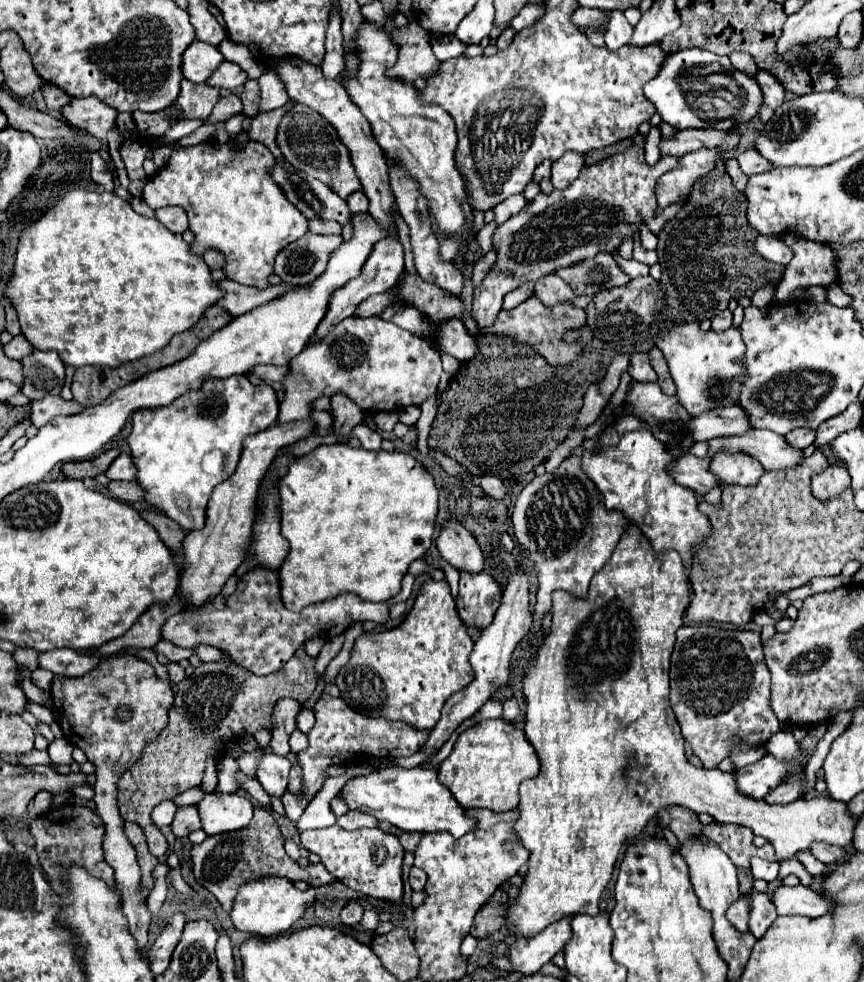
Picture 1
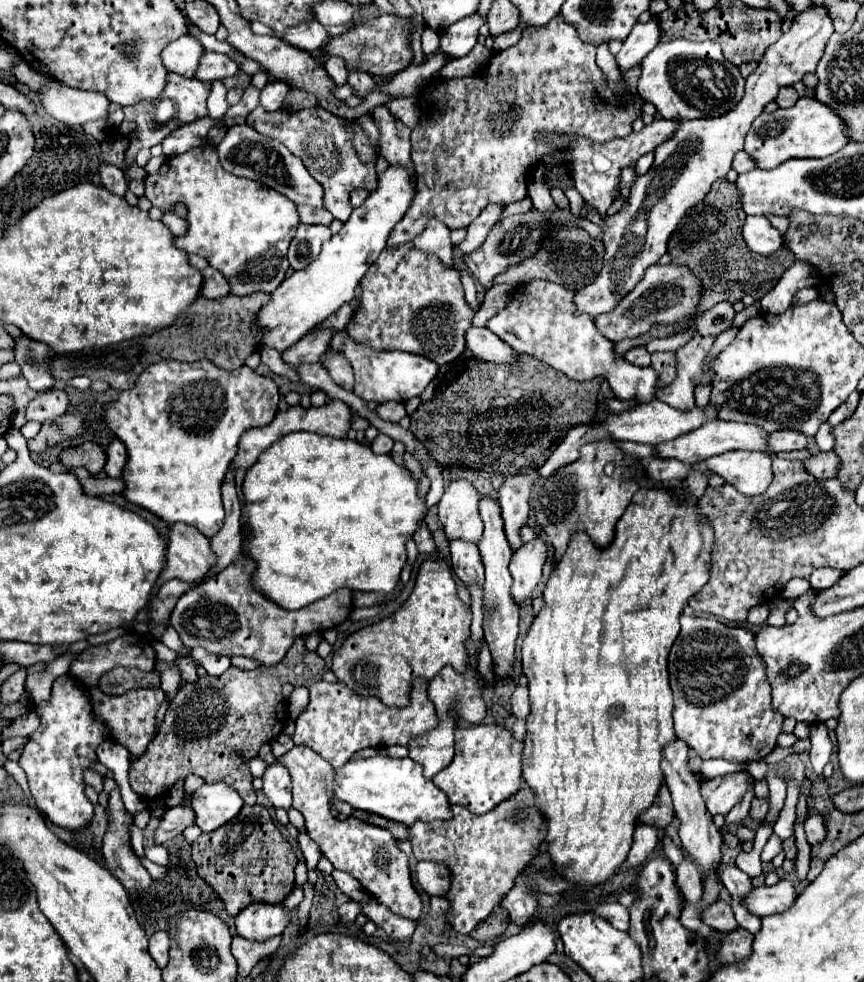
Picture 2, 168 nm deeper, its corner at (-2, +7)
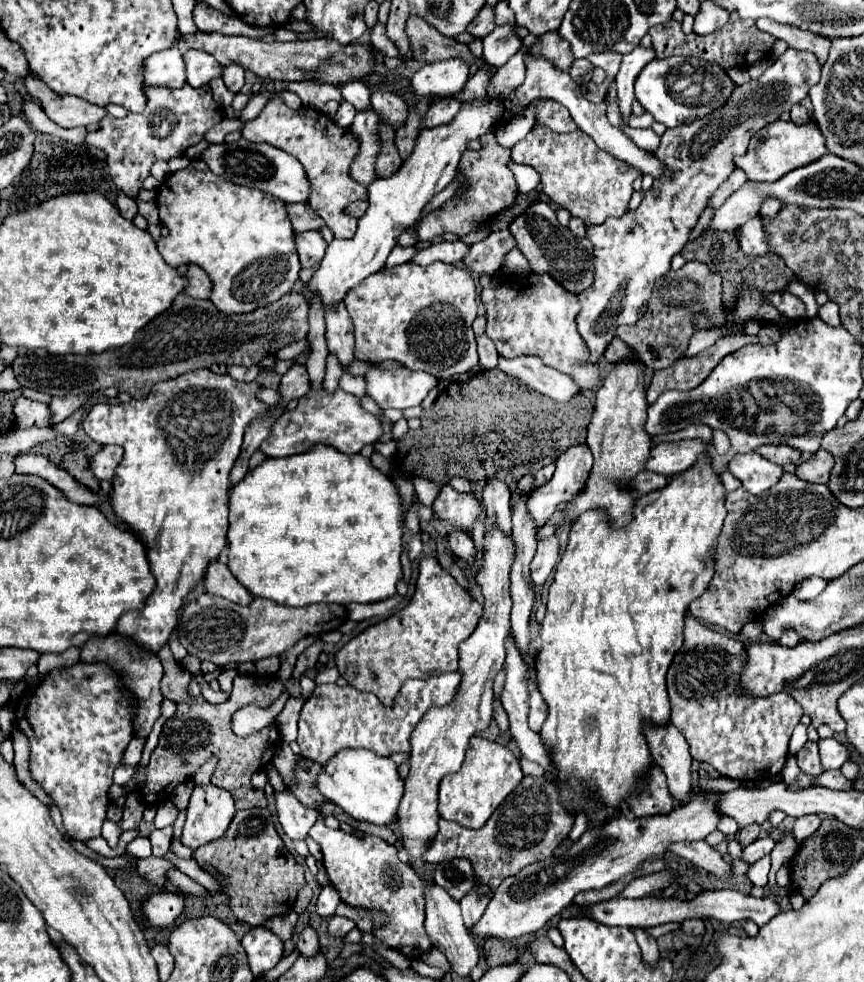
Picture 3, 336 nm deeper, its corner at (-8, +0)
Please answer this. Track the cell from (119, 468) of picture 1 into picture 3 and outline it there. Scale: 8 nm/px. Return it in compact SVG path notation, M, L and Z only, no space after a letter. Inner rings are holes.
M105 445L99 453L91 457L91 469L97 479L113 481L115 469L123 461L123 449L119 445Z

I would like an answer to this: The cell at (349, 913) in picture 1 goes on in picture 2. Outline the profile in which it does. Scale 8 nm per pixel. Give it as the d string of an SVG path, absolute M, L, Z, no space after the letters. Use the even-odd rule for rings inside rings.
M349 900L349 902L339 906L339 918L341 918L341 922L353 922L359 912L361 912L361 904L355 902L355 900Z

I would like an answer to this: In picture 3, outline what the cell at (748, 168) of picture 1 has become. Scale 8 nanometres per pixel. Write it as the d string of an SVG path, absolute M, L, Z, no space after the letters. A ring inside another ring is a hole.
M735 169L731 175L729 175L729 179L715 191L715 195L711 197L711 207L719 207L719 205L723 205L725 203L725 199L731 195L731 193L735 193L743 183L745 183L747 179L745 179L745 171L741 171L741 169Z

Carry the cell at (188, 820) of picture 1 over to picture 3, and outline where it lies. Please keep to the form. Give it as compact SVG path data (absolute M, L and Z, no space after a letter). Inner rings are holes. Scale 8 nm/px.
M165 827L165 829L155 829L149 835L149 841L153 845L153 855L155 857L163 857L169 851L169 843L173 839L173 827Z

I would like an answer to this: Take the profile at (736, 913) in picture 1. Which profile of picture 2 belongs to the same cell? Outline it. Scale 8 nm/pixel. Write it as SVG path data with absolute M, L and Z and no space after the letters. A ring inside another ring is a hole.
M715 902L707 908L703 908L701 912L701 920L717 930L717 932L731 932L737 928L737 922L735 922L735 916L733 916L733 910L727 902Z

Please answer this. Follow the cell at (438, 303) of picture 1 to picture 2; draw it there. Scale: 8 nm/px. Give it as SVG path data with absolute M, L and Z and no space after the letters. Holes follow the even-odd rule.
M413 242L387 248L371 264L359 288L357 310L347 322L347 334L357 344L367 344L373 350L419 354L439 366L463 354L465 332L475 314L465 302L459 272L445 266L435 254L417 250Z

